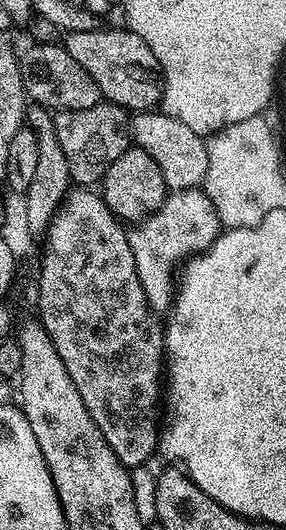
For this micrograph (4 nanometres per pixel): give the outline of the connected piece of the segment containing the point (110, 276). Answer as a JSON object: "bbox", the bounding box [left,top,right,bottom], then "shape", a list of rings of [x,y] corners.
{"bbox":[37,189,165,468],"shape":[[[70,189],[49,221],[49,248],[41,262],[41,279],[37,282],[39,321],[47,336],[51,336],[51,344],[55,344],[63,368],[67,368],[67,376],[71,376],[71,384],[79,388],[91,420],[95,420],[118,460],[126,468],[134,468],[143,465],[159,450],[157,393],[163,390],[165,335],[162,323],[153,319],[156,317],[145,303],[126,227],[117,220],[109,226],[114,215],[104,197],[96,189],[81,189],[85,190]]]}

